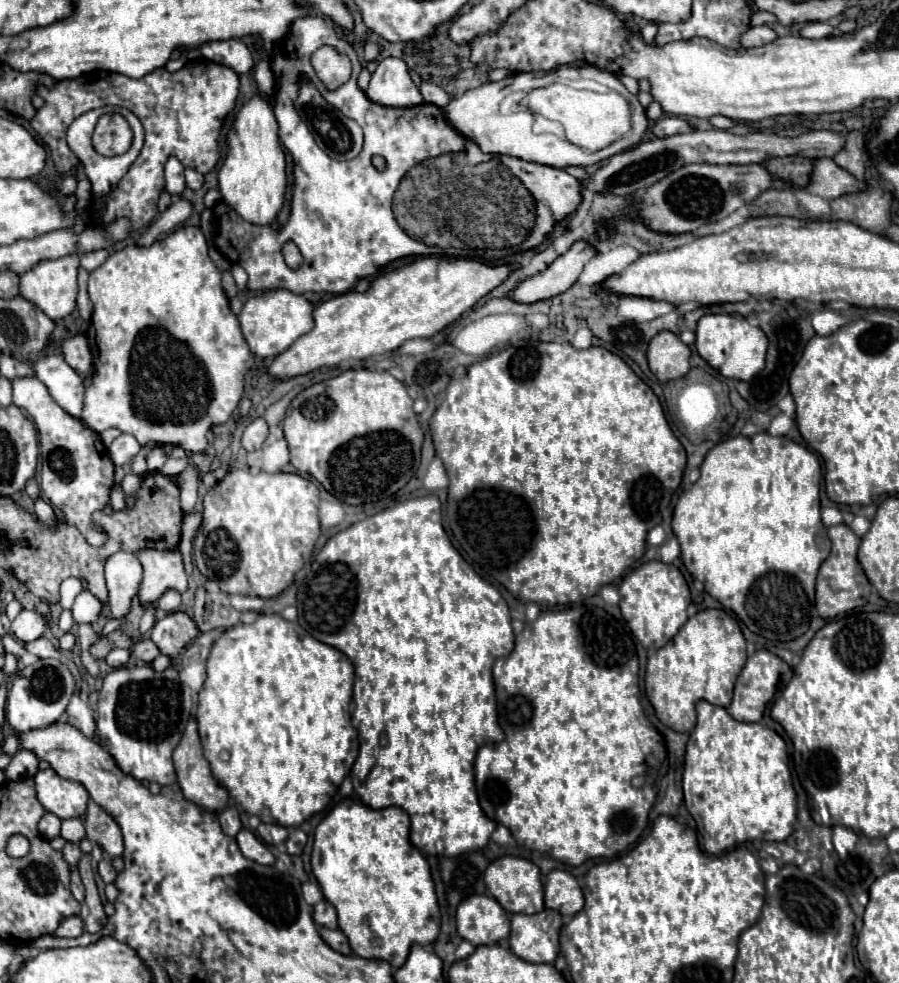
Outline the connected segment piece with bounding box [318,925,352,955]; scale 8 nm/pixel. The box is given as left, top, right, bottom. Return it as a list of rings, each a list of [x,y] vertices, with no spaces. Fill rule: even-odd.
[[[318,925],[318,933],[320,933],[320,937],[322,937],[334,951],[338,951],[338,953],[342,953],[342,955],[350,955],[350,953],[352,953],[352,949],[350,949],[350,945],[348,945],[348,939],[346,939],[346,935],[344,935],[342,931],[338,931],[338,929],[330,931],[328,927]]]

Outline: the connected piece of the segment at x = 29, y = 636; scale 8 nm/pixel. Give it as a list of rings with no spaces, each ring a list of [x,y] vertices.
[[[22,609],[20,615],[12,621],[12,633],[22,643],[42,637],[44,631],[46,631],[46,619],[36,611]]]

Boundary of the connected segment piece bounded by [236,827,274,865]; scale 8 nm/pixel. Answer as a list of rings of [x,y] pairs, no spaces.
[[[246,827],[240,829],[240,833],[236,835],[236,841],[238,841],[242,855],[246,855],[246,859],[252,859],[262,865],[274,863],[274,855],[268,851],[268,847],[262,841],[258,841],[258,837],[252,831],[248,831]]]

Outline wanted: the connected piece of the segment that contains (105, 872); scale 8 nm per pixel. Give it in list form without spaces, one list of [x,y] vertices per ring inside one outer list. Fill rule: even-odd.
[[[102,859],[102,861],[98,863],[98,873],[100,873],[100,877],[104,879],[104,883],[114,883],[114,879],[116,879],[116,871],[114,871],[112,863],[106,861],[106,859]]]

